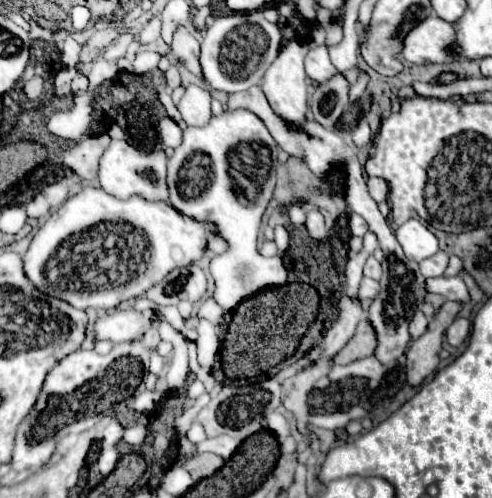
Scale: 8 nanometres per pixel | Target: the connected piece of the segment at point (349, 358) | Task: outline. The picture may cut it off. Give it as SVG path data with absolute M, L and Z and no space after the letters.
M361 320L357 324L357 332L353 334L353 338L345 344L343 350L339 350L331 358L331 362L333 364L351 364L355 360L371 356L373 350L375 350L375 334L371 332L371 326L367 324L367 320Z

